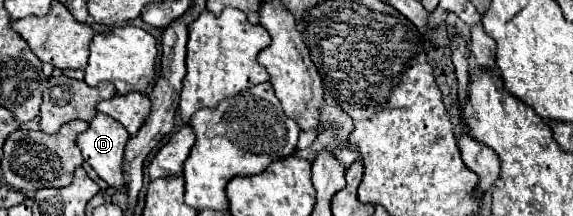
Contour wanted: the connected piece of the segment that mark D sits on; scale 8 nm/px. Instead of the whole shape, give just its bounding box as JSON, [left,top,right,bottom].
[78,114,130,188]

